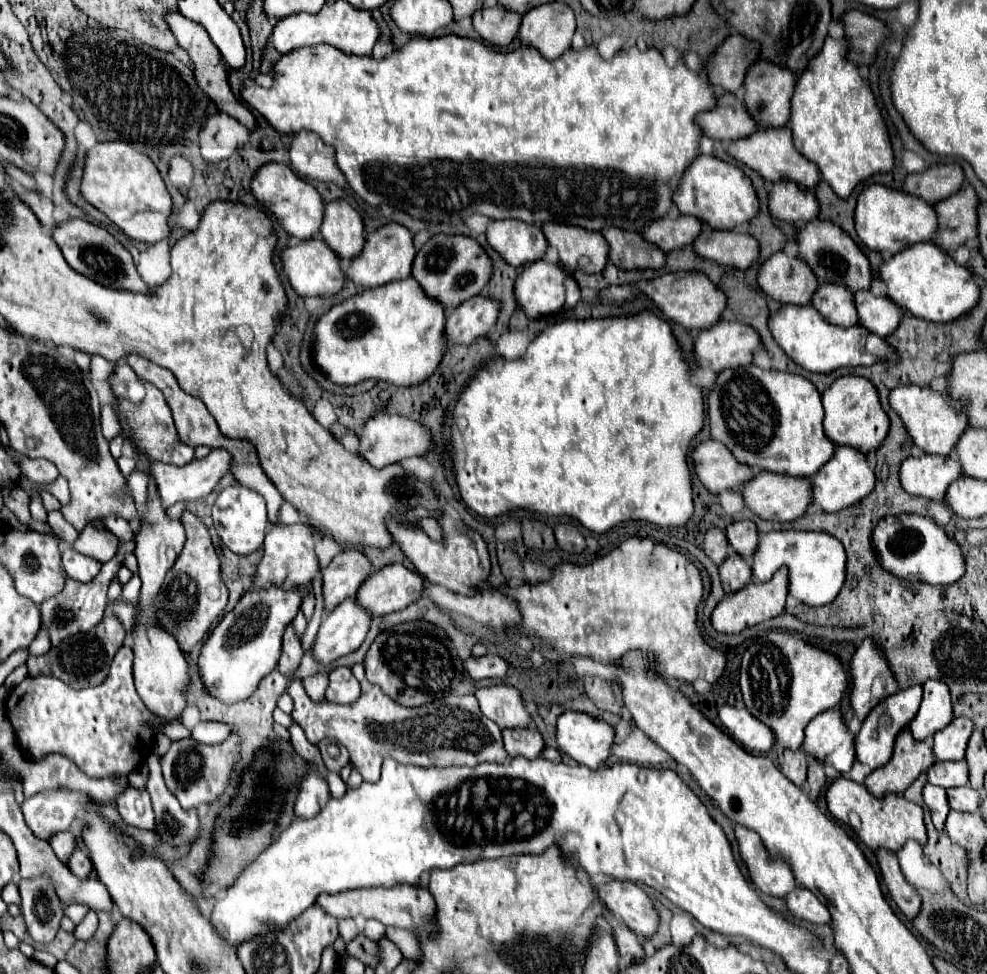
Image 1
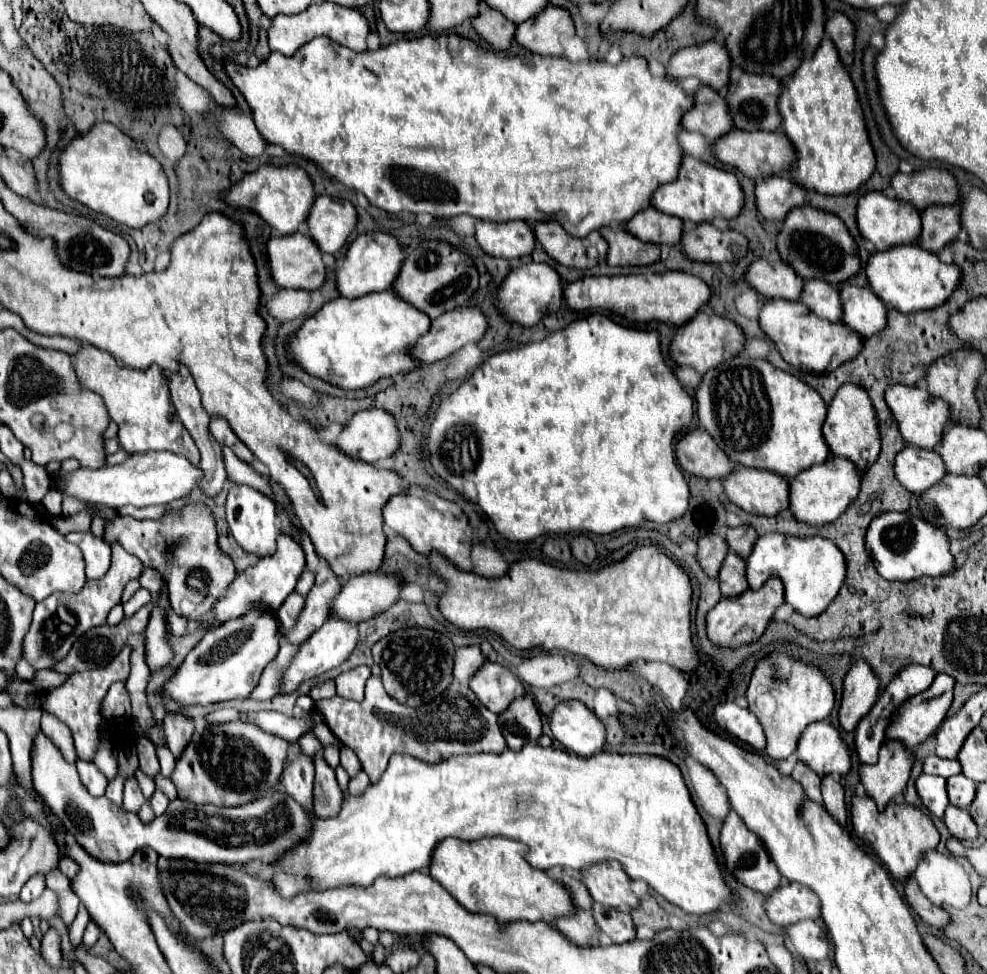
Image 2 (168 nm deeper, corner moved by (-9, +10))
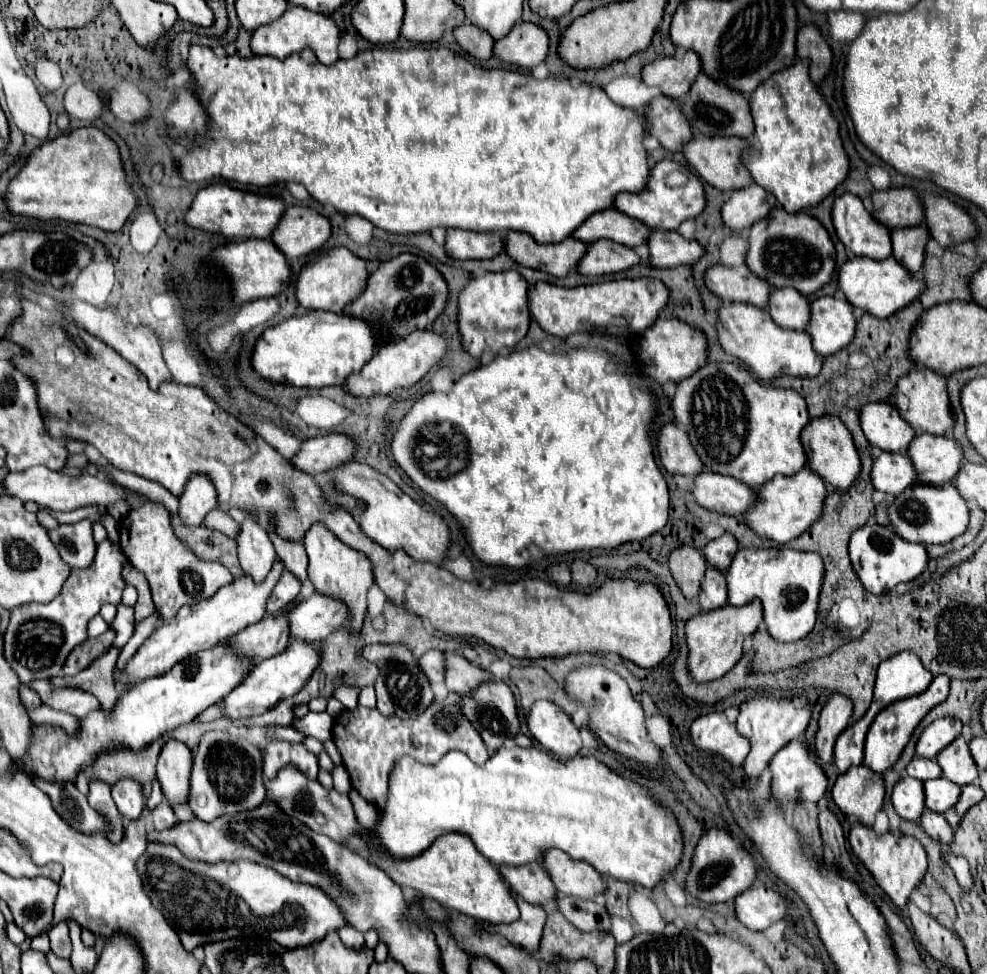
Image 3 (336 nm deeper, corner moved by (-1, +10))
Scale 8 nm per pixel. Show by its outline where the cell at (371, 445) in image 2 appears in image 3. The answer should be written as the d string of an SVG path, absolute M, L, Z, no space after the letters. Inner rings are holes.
M328 433L322 437L306 439L290 461L308 475L320 475L346 465L356 449L358 445L356 441L352 441L352 437L344 433Z

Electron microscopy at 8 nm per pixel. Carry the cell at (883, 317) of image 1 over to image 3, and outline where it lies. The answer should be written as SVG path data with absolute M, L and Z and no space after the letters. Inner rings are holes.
M824 295L812 301L812 319L806 331L812 335L812 345L820 355L836 353L852 343L852 333L856 333L852 311L844 297Z

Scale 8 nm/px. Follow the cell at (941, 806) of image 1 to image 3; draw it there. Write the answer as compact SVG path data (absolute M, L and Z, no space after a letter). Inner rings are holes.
M914 777L900 779L892 791L892 803L900 817L920 821L920 813L924 813L924 783Z

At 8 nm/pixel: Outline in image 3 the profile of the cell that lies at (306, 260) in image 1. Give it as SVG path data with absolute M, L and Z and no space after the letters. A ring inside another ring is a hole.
M246 239L242 243L230 243L226 247L218 247L212 255L212 261L224 267L232 279L234 303L242 305L262 297L274 297L290 287L292 269L284 259L284 253L272 245L270 239Z

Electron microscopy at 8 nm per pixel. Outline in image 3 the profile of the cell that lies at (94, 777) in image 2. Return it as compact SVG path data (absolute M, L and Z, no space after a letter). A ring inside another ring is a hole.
M90 781L90 791L88 791L88 803L92 809L104 813L106 817L112 817L114 821L110 823L112 825L112 831L110 831L110 841L112 843L118 843L120 837L122 837L122 815L118 813L112 797L110 797L110 787L104 785L104 781Z

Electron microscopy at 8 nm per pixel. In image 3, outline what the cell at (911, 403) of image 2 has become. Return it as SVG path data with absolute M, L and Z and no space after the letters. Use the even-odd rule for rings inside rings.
M888 401L866 403L860 411L860 425L868 441L882 451L906 453L912 437L916 435Z

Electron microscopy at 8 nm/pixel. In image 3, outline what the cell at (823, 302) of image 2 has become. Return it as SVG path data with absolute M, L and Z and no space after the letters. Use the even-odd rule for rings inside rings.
M784 287L772 291L768 311L778 325L794 331L804 331L808 327L808 317L810 317L808 305L810 305L808 297L796 293L796 289L792 287Z

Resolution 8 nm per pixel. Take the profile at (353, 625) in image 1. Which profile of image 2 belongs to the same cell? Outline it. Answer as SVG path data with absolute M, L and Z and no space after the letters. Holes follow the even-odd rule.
M326 621L318 631L314 631L300 647L290 665L284 669L282 681L280 681L280 693L294 693L302 681L314 679L340 663L344 663L352 649L356 647L356 625L342 625L342 621Z

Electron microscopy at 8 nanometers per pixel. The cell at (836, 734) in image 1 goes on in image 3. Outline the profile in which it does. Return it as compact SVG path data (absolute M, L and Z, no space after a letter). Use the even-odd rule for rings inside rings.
M804 739L790 741L784 749L780 749L772 757L770 769L772 769L772 797L782 803L792 803L796 799L818 803L820 797L826 793L826 787L828 787L826 773Z

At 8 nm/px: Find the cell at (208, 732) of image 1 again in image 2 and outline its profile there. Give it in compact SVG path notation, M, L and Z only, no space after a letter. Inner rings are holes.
M316 709L310 711L308 717L286 717L280 713L260 715L260 713L242 713L244 723L254 723L260 729L278 735L286 741L298 741L302 735L310 733L318 723L324 723L324 717Z

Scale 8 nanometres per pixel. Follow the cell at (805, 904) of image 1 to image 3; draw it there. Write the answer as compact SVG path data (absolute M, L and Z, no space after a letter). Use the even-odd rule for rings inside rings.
M754 883L750 889L740 893L734 903L738 919L752 931L766 931L772 923L784 921L788 911L786 897L762 883Z

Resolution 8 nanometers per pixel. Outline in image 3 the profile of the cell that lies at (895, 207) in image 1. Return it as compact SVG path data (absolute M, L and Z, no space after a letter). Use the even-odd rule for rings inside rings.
M844 193L834 201L832 223L838 239L854 255L870 259L886 259L892 255L890 229L884 229L884 225L872 217L858 195Z

